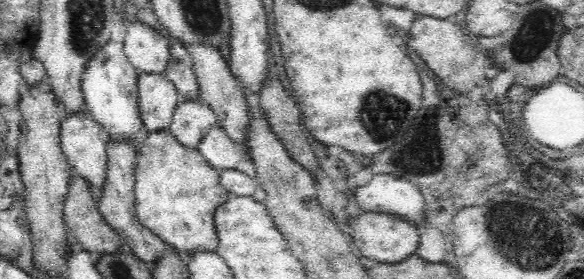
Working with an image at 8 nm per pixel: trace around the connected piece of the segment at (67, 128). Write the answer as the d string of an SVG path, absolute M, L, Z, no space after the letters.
M87 110L75 113L74 116L62 116L60 146L67 158L67 162L72 166L75 175L83 177L83 180L90 185L96 199L102 197L108 175L107 165L109 158L107 144L104 141L101 126L92 119Z

